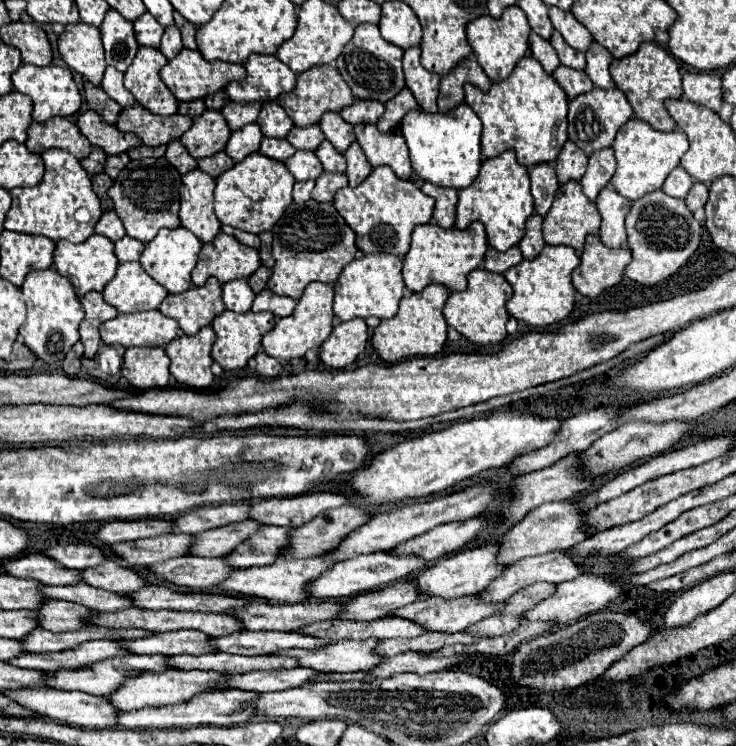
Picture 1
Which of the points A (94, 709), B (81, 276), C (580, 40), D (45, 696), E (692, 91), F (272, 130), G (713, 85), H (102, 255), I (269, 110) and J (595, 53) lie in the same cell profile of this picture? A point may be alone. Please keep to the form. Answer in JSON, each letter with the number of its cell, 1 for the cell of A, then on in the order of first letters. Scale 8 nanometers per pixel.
{"A":1,"B":2,"C":3,"D":1,"E":4,"F":5,"G":4,"H":2,"I":5,"J":6}

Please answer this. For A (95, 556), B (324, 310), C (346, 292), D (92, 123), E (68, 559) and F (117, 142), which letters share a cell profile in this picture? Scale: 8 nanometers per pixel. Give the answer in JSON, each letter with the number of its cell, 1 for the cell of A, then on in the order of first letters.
{"A":1,"B":2,"C":3,"D":4,"E":1,"F":4}

